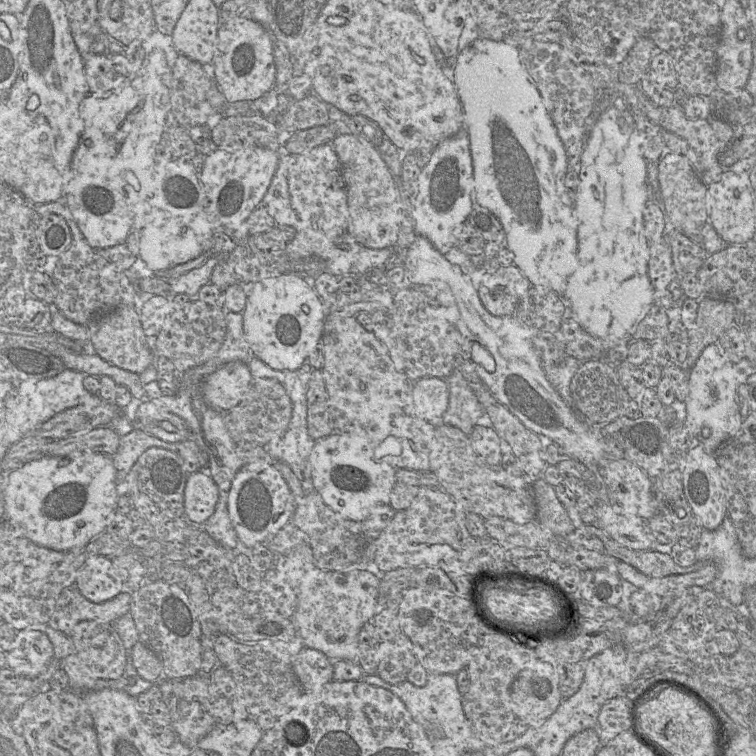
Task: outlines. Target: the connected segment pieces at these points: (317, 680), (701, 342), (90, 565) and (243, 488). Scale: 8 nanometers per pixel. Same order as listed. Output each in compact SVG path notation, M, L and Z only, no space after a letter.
M301 649L294 658L293 672L302 690L316 691L334 681L333 661L316 649Z
M703 296L698 300L697 317L689 330L688 355L681 366L689 372L702 351L711 344L716 344L722 333L735 319L735 306L732 301Z
M101 555L87 557L74 586L93 603L106 602L123 591L123 581L111 558Z
M248 462L236 473L228 493L228 511L238 539L246 547L266 543L291 521L294 509L293 494L274 463Z

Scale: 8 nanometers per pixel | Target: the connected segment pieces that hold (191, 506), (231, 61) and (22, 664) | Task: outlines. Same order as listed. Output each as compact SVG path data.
M201 471L189 474L184 488L184 518L191 524L203 526L216 508L219 493L210 475Z
M235 17L221 22L212 62L203 65L203 68L219 87L226 103L254 101L275 84L273 38L266 28L251 18Z
M35 624L18 631L12 648L6 652L7 667L15 673L35 678L54 659L53 646L45 633L48 624Z

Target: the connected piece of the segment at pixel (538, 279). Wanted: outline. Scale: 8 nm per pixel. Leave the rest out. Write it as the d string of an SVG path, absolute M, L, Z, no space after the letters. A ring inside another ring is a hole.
M479 37L458 53L454 68L454 86L462 105L463 128L469 140L473 166L472 204L477 202L482 207L489 209L500 220L506 234L506 246L514 255L514 265L520 269L531 284L549 288L564 298L568 278L578 266L578 223L574 203L570 201L564 185L565 175L570 168L564 144L584 135L584 125L594 106L595 89L592 85L592 77L588 71L572 60L569 51L559 43L540 41L530 37L517 47L506 42Z

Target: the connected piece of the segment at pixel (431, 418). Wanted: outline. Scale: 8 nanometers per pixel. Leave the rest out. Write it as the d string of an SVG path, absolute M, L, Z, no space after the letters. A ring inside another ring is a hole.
M425 377L413 386L413 402L417 414L435 426L443 424L442 416L449 403L449 387L444 378Z

